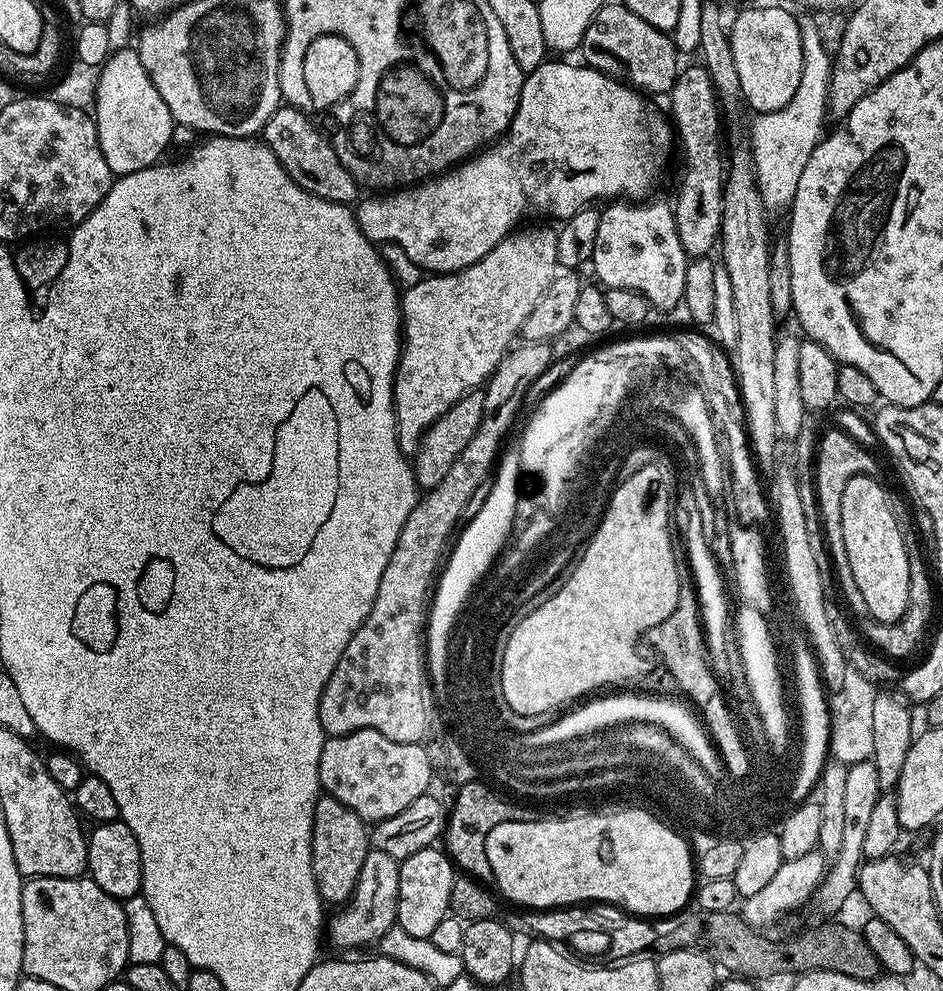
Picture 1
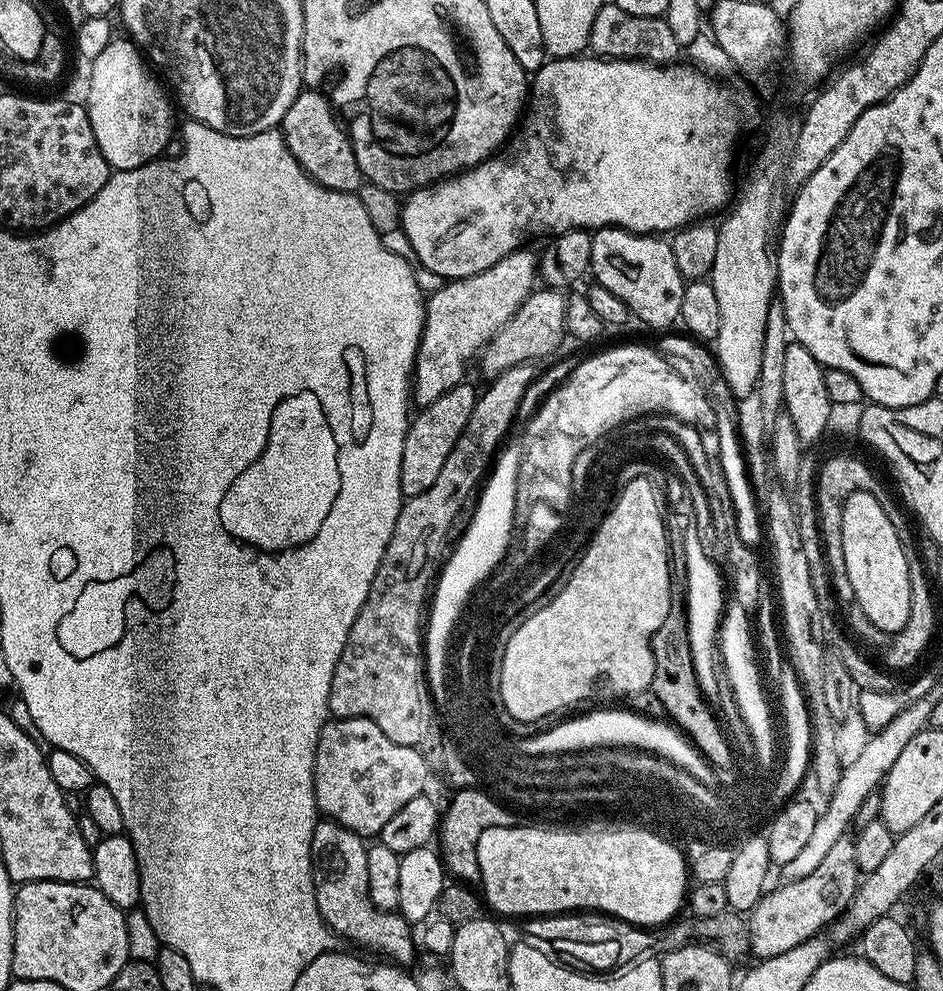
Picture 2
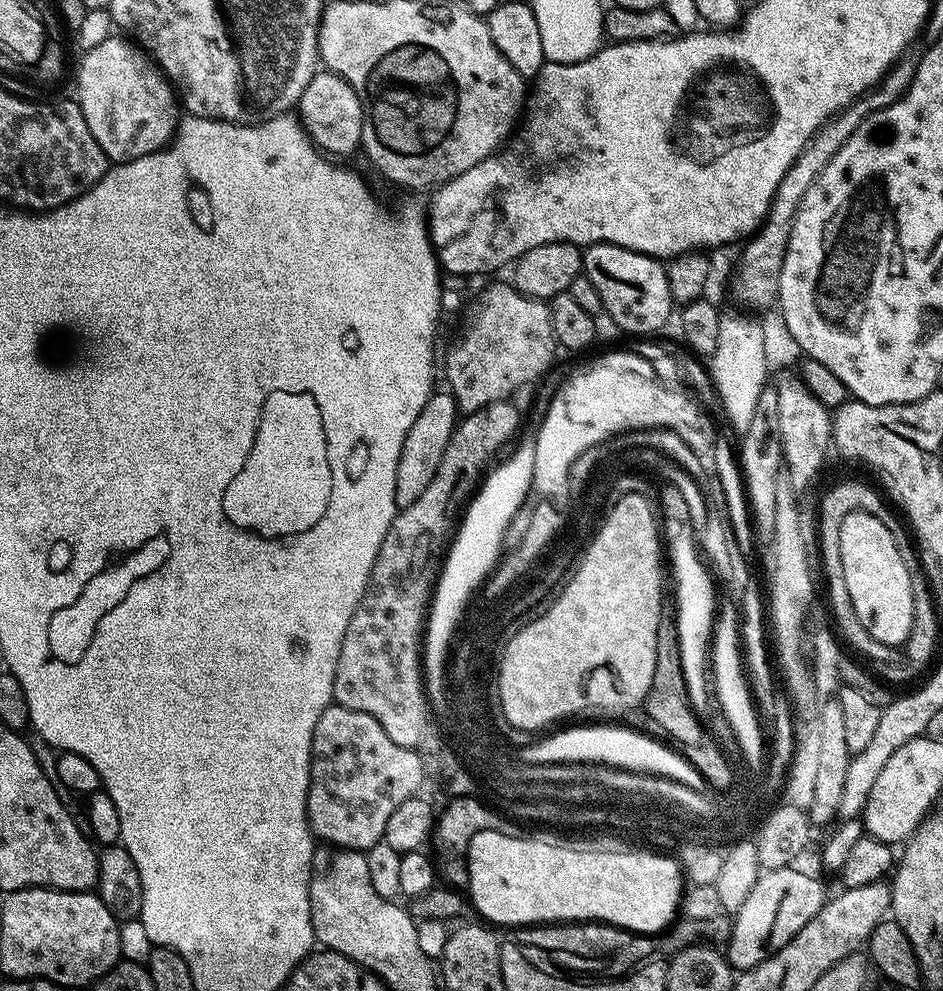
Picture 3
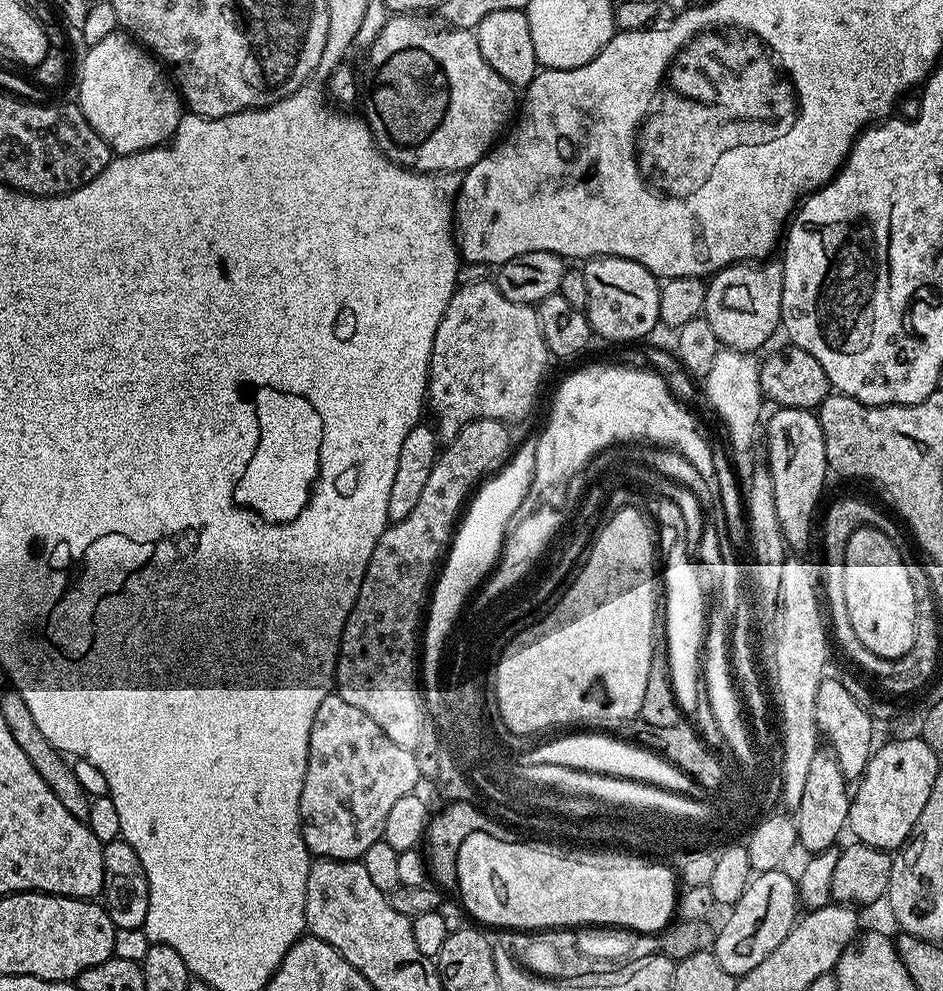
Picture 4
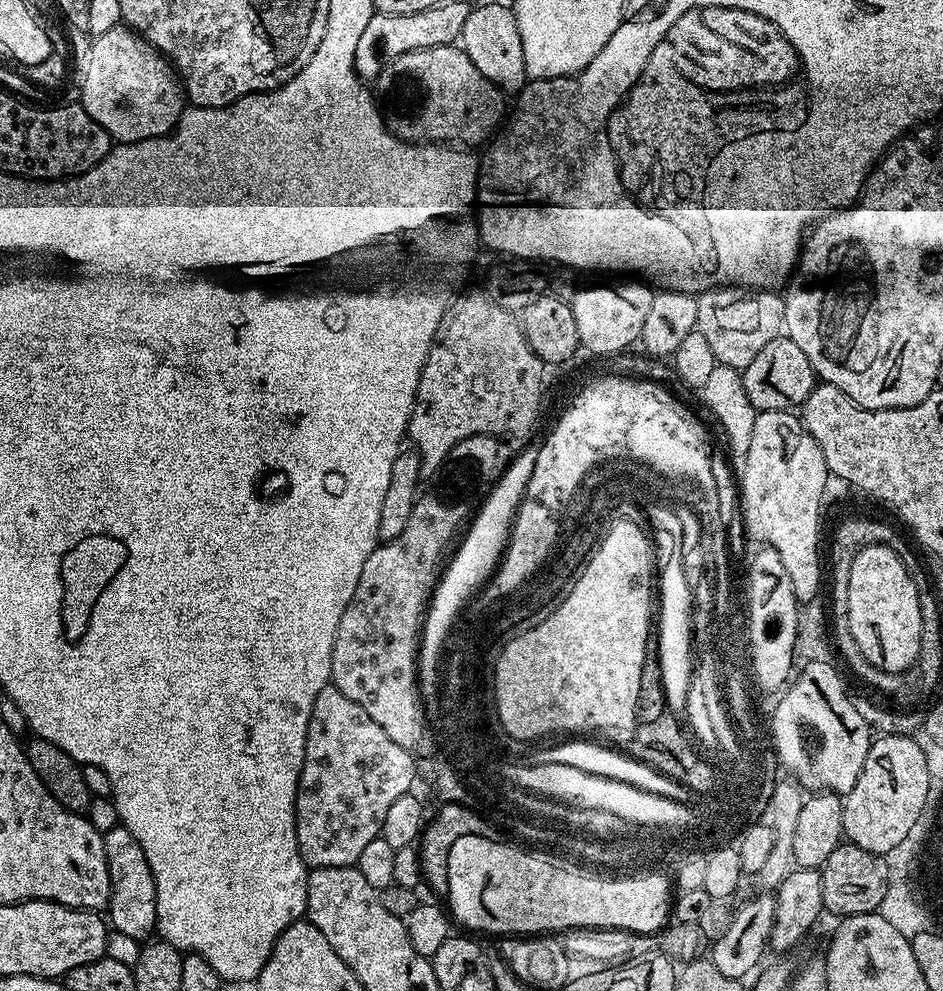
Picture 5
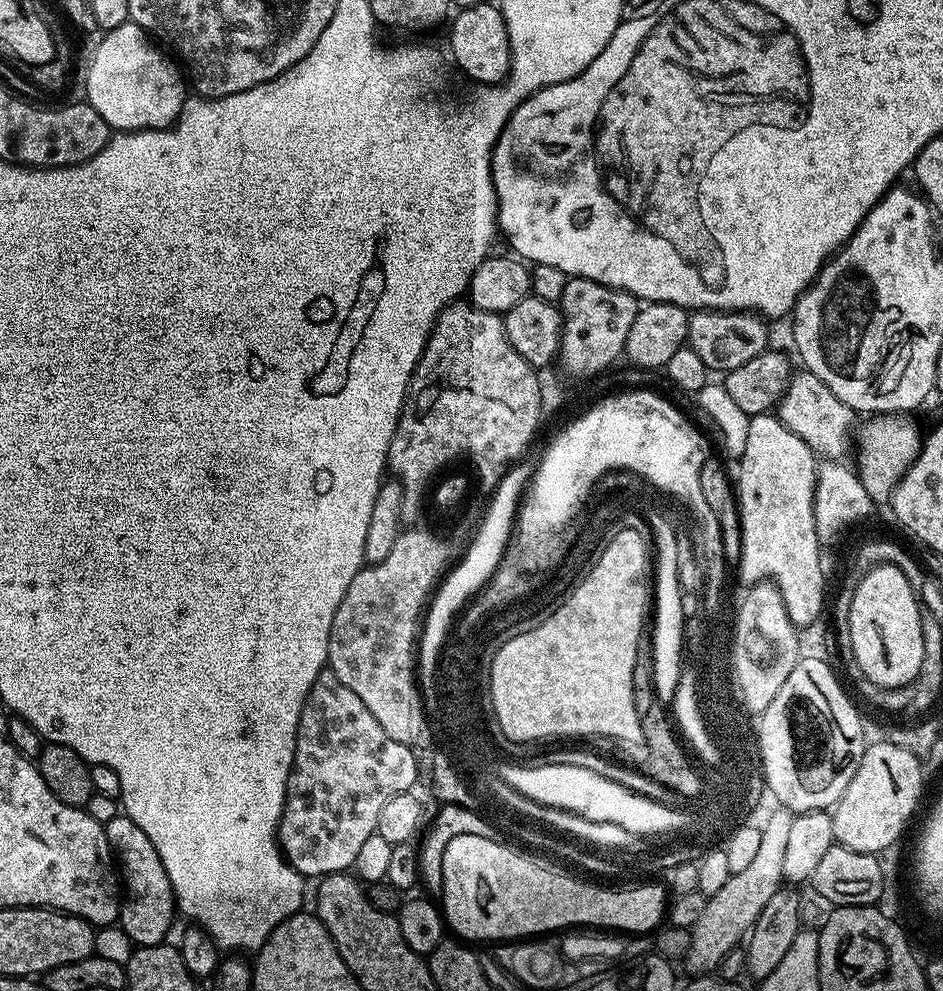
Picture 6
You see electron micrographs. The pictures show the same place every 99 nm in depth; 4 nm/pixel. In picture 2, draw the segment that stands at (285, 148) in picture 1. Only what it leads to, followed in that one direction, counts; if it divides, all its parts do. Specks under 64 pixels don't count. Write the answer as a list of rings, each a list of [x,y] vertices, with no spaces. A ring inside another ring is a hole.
[[[302,90],[298,98],[290,102],[290,110],[286,110],[278,128],[284,133],[284,141],[290,154],[294,154],[294,158],[311,180],[339,192],[356,194],[361,191],[360,183],[364,184],[366,179],[359,170],[352,139],[325,93],[323,96],[320,92]]]

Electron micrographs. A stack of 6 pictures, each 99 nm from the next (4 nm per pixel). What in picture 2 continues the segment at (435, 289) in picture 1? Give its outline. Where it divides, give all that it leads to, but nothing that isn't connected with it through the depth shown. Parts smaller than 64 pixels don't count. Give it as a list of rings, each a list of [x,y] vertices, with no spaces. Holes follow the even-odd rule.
[[[527,247],[520,248],[517,252],[506,254],[490,270],[482,270],[482,274],[474,274],[470,278],[461,280],[449,280],[437,292],[427,297],[424,305],[424,329],[420,335],[420,345],[416,355],[416,367],[414,369],[414,383],[412,386],[411,399],[417,400],[420,408],[430,406],[434,398],[446,394],[456,384],[465,379],[464,367],[468,359],[475,357],[483,349],[484,345],[495,336],[496,331],[508,321],[526,302],[526,298],[538,284],[538,256],[534,251],[528,252]]]

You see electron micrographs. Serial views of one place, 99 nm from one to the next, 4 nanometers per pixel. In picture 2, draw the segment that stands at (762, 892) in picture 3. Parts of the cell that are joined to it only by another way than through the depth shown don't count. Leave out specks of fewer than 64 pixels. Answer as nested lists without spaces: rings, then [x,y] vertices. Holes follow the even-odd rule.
[[[851,835],[838,838],[814,873],[781,883],[779,890],[771,889],[765,893],[748,916],[749,949],[757,959],[777,957],[793,949],[810,937],[819,935],[827,924],[843,915],[859,888],[860,871],[854,848],[855,839]]]

